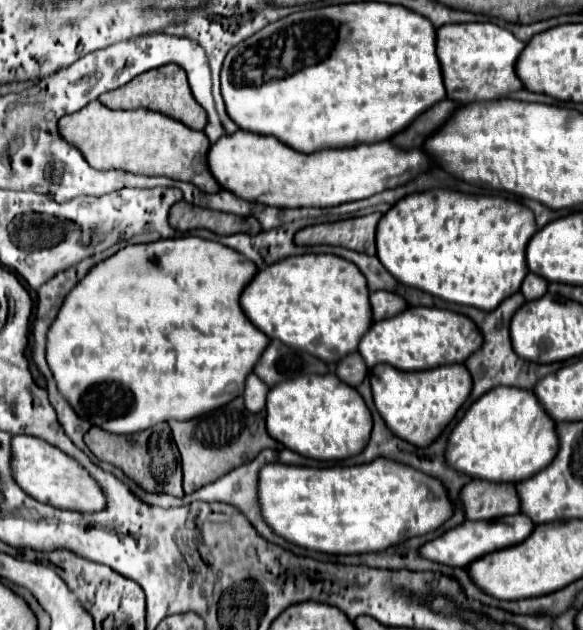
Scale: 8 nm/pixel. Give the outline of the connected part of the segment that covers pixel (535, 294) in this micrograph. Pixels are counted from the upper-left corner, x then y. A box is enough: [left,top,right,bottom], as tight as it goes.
[521,274,547,300]

